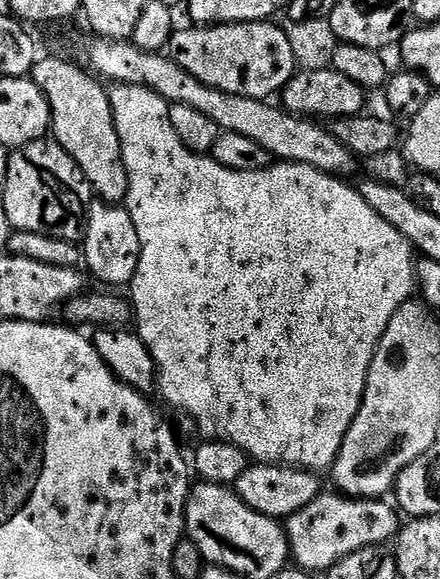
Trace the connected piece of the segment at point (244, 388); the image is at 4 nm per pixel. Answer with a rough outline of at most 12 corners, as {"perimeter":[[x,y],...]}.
{"perimeter":[[110,108],[158,391],[327,471],[417,251],[355,185]]}

